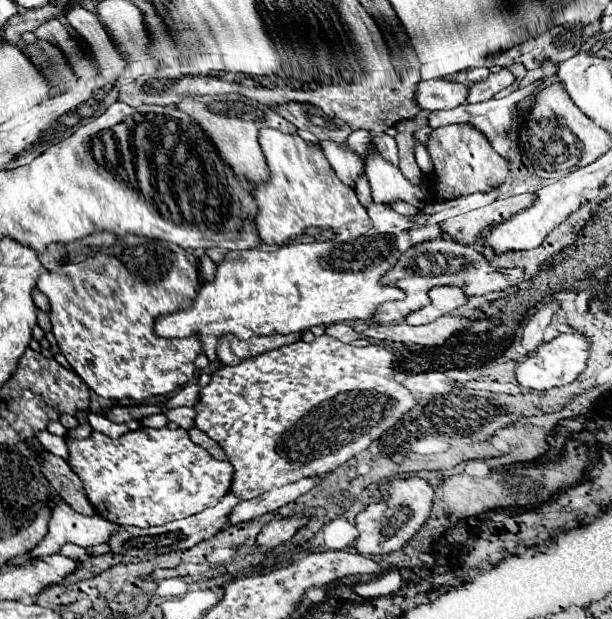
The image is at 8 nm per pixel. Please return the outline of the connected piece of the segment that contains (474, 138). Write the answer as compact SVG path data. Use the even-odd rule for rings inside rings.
M465 123L433 129L427 141L427 151L433 163L433 173L429 175L429 201L447 201L471 193L487 192L491 183L505 183L509 177L505 159L493 151L481 131Z

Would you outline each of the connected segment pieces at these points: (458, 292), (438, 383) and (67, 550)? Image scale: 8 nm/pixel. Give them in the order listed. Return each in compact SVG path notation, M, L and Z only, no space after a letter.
M433 287L429 291L429 299L431 299L431 303L427 307L417 309L405 317L405 321L409 325L431 323L431 321L439 319L441 315L447 315L453 309L465 305L469 297L463 295L463 287Z
M439 371L429 373L409 374L403 381L403 385L415 395L415 397L429 397L429 395L443 395L453 389L453 381L447 379Z
M73 543L63 545L59 553L61 553L61 555L67 555L69 559L77 559L77 561L83 561L83 559L87 559L87 557L89 557L89 555L87 555L87 551L83 551L81 547L77 547L77 545L73 545Z

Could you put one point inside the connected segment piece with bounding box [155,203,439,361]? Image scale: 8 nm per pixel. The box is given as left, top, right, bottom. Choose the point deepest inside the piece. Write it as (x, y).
(288, 290)

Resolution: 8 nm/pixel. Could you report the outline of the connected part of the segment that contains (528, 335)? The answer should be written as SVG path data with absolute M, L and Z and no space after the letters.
M551 297L549 301L541 303L539 307L535 307L525 323L525 333L523 333L523 347L527 349L527 353L533 353L539 343L543 341L543 333L547 331L547 327L551 325L551 319L553 319L553 313L557 309L559 301L555 297Z

